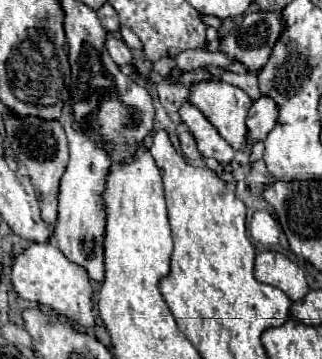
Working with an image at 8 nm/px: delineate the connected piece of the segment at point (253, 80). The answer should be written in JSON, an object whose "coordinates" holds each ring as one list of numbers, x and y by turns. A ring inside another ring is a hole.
{"coordinates":[[257,70,255,74,251,74,251,72,247,72,247,74,231,74,231,72,225,72,225,74,221,76,221,80,239,86,241,90,245,90,245,92,249,94,251,100,255,100,255,98,261,96,261,92,259,92,259,82,257,82,259,72,261,72,261,70]]}

